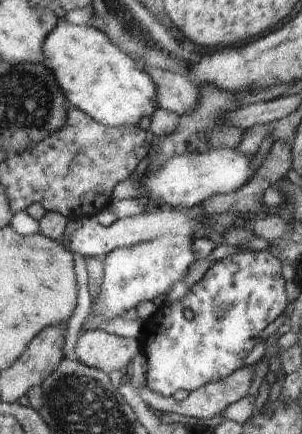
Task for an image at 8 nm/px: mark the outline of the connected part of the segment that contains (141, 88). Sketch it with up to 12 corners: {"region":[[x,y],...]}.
{"region":[[59,21],[43,63],[68,106],[114,128],[159,108],[144,65]]}

